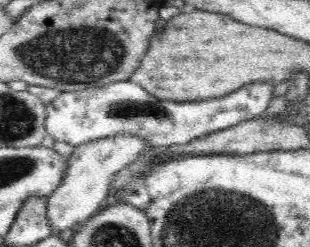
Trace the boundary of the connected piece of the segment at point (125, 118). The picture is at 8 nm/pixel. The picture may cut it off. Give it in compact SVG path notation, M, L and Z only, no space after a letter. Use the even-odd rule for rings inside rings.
M129 80L81 91L64 91L53 103L46 105L46 131L56 141L73 147L115 135L137 135L157 149L187 145L197 137L263 116L269 107L273 89L271 82L253 82L223 97L193 102L161 100Z

